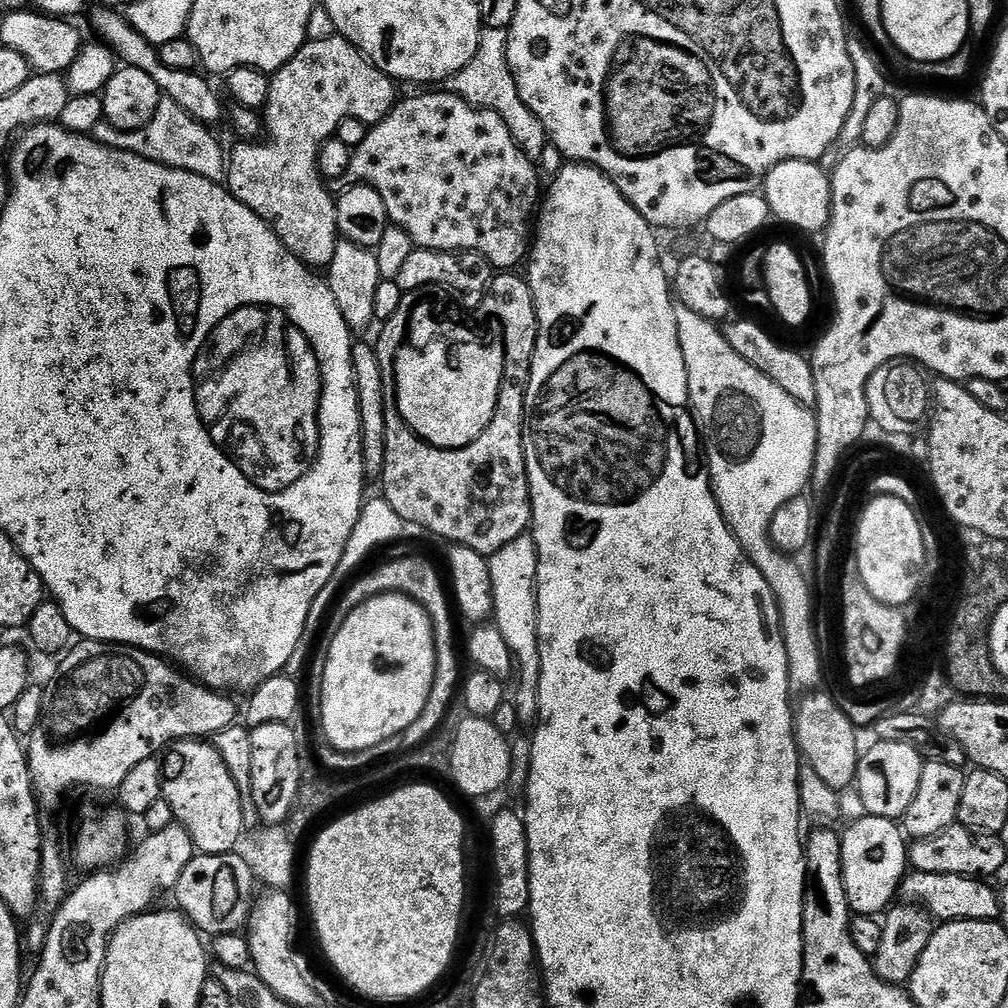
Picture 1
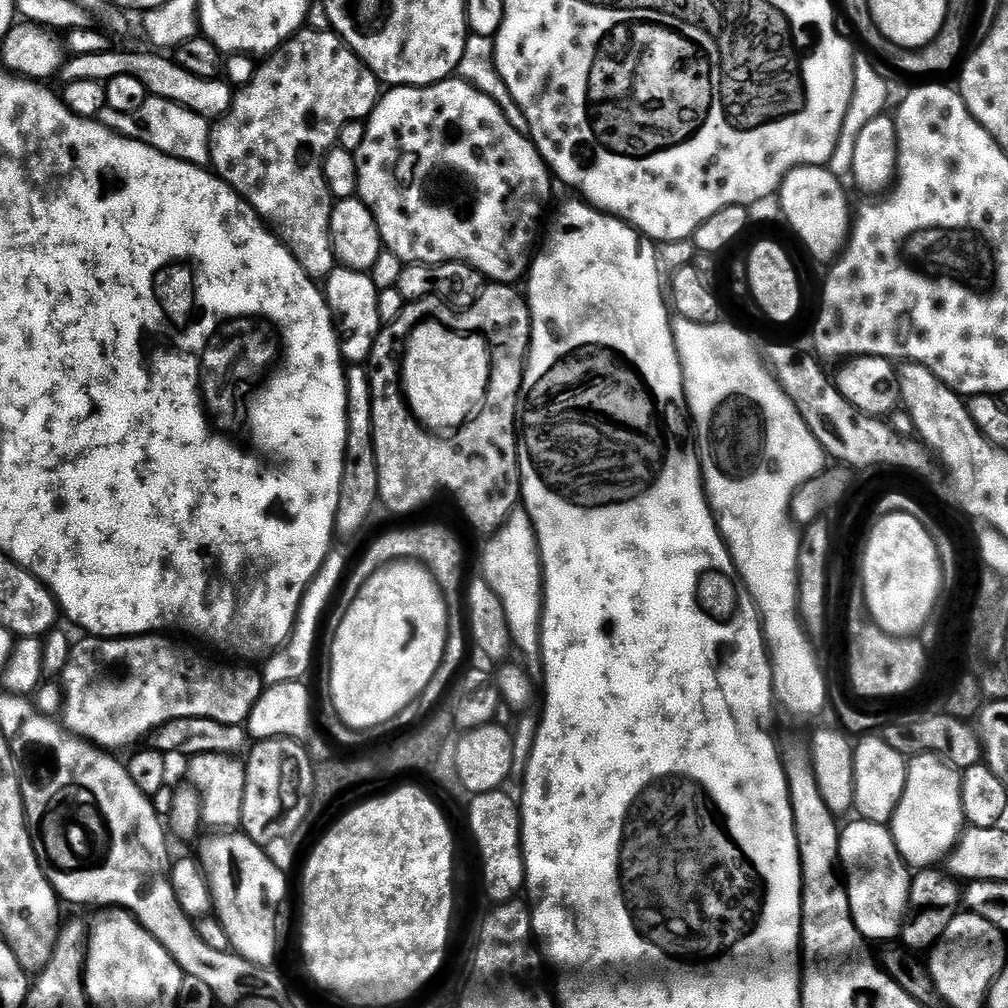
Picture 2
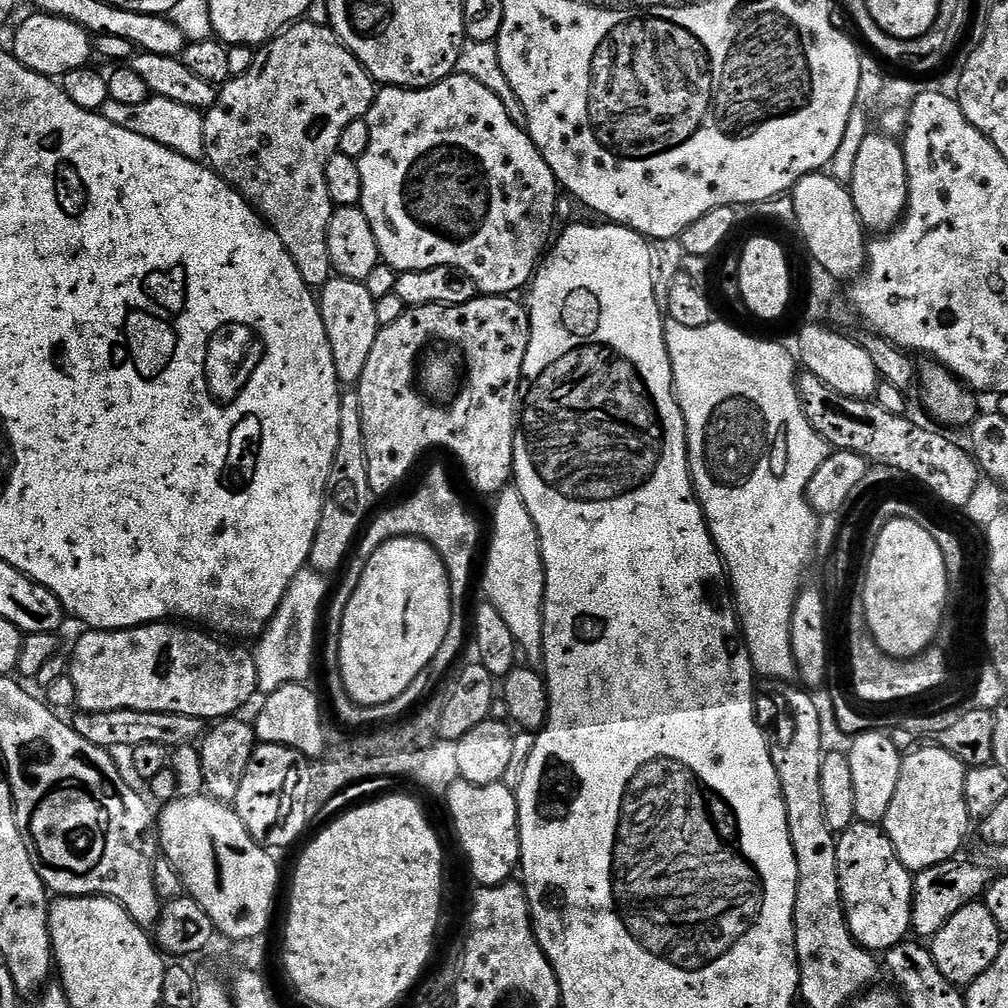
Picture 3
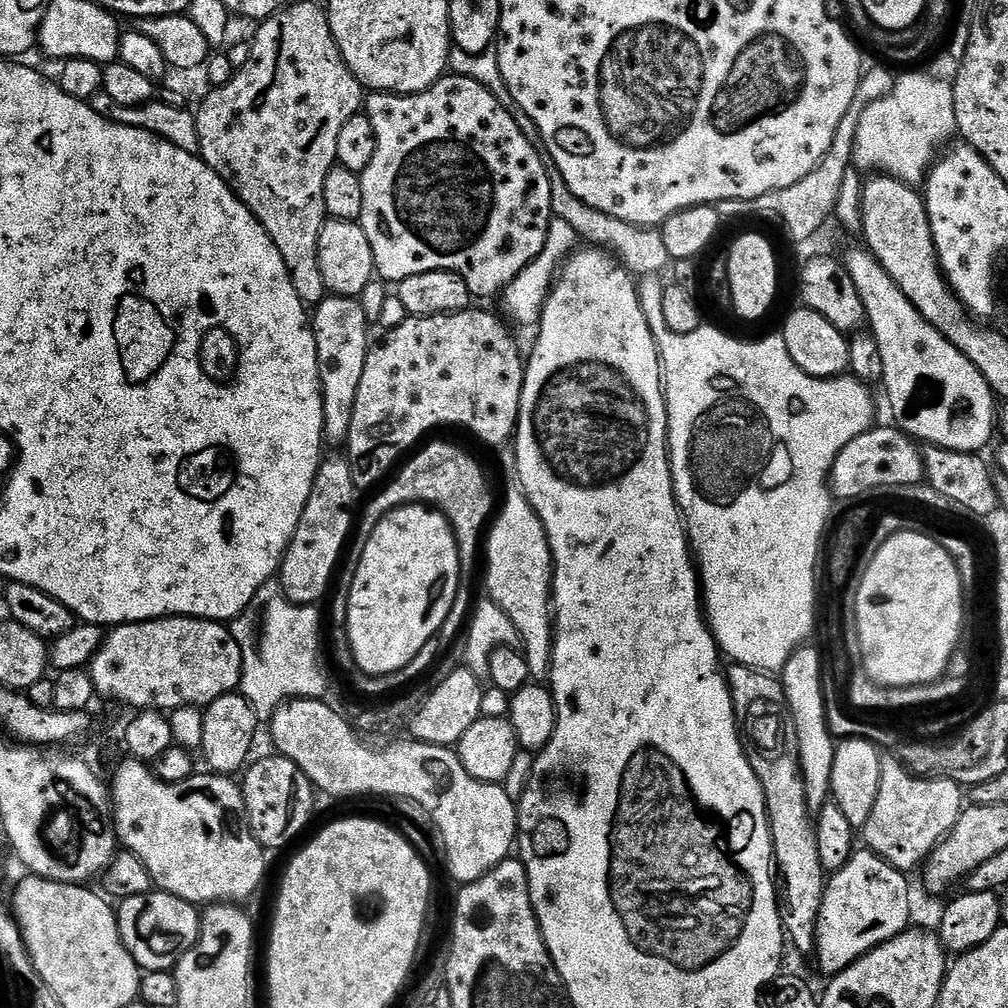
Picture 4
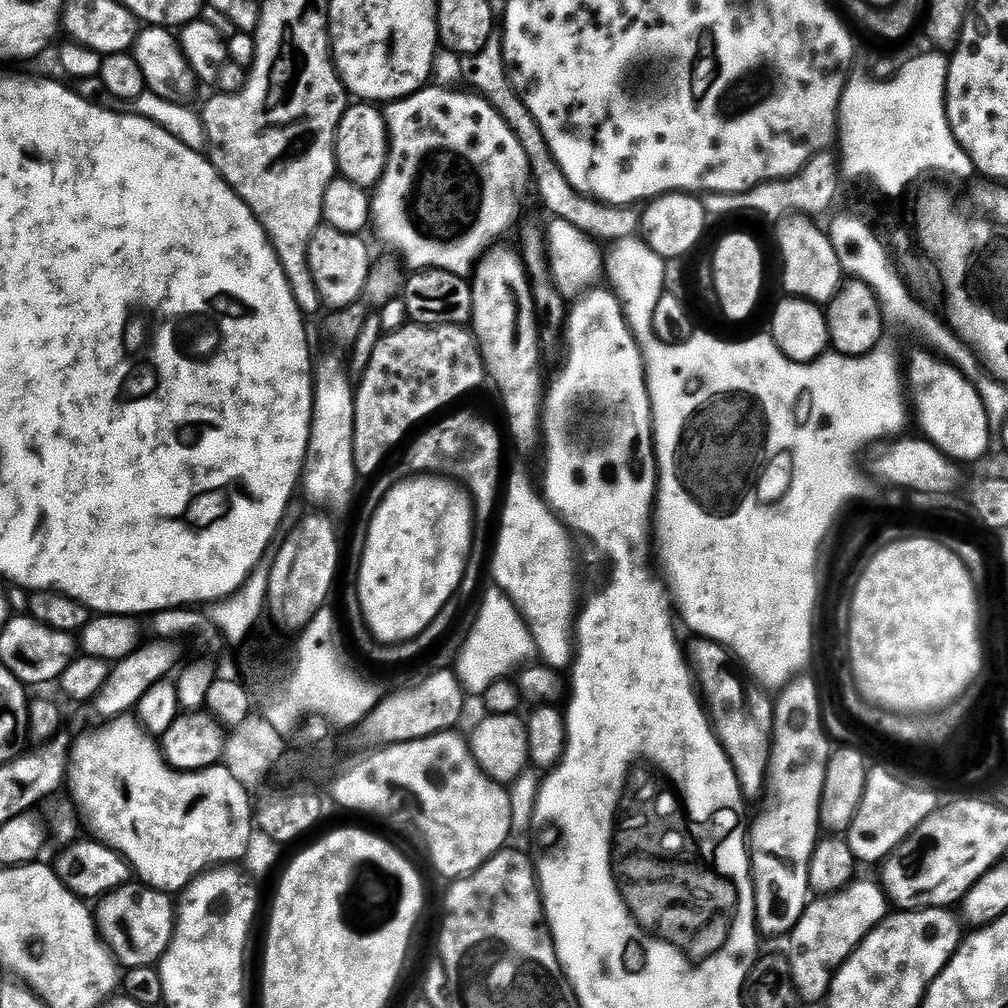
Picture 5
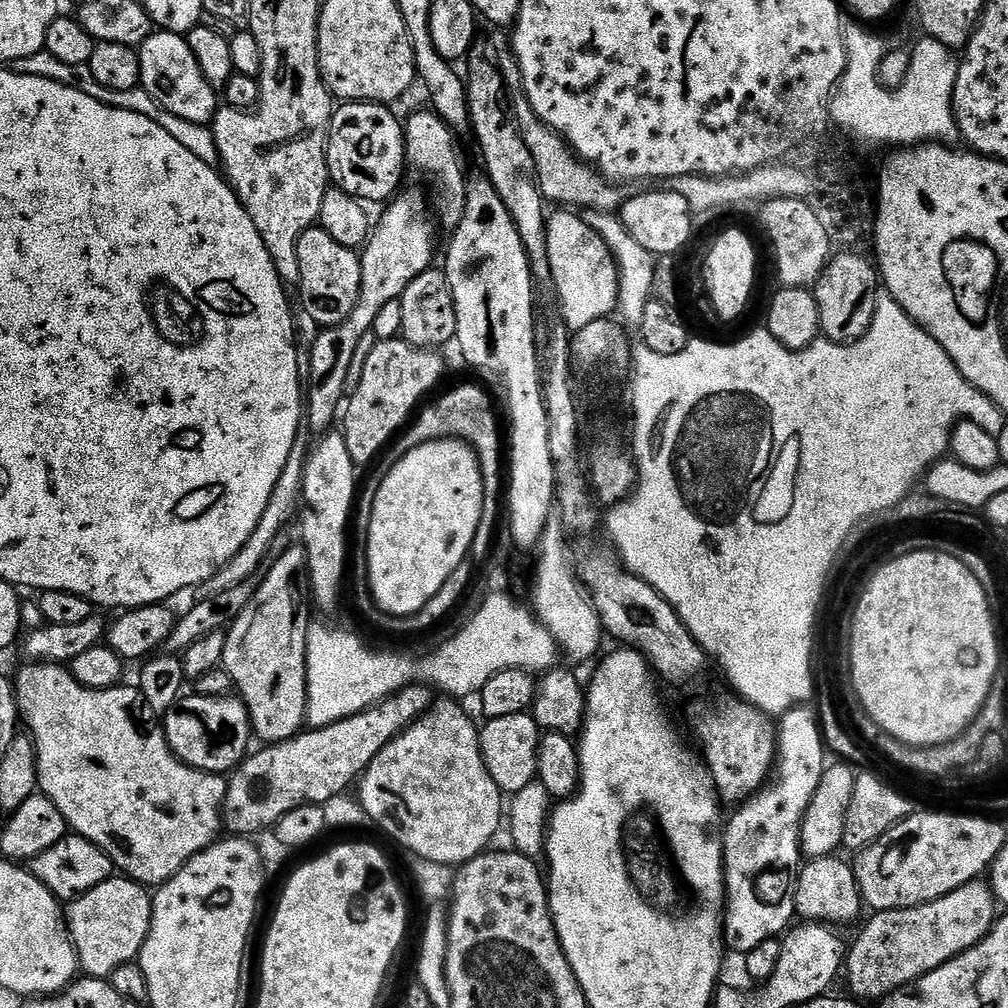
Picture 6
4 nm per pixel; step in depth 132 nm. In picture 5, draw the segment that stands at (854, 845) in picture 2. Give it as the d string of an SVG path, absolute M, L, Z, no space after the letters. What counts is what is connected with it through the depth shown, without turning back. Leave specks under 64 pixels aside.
M853 879L852 883L842 892L821 895L809 903L808 909L802 914L802 918L792 927L792 931L786 937L788 949L788 965L792 971L792 981L796 987L799 999L823 1001L828 994L828 987L832 985L832 980L836 972L850 958L850 954L870 934L872 928L877 928L883 922L885 916L890 912L890 901L884 895L884 889L880 887L875 879L860 880Z

